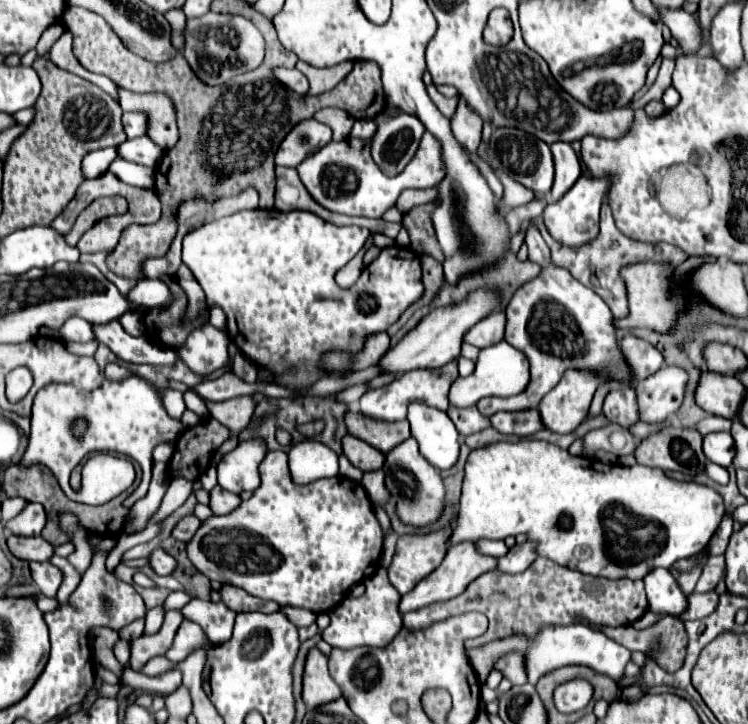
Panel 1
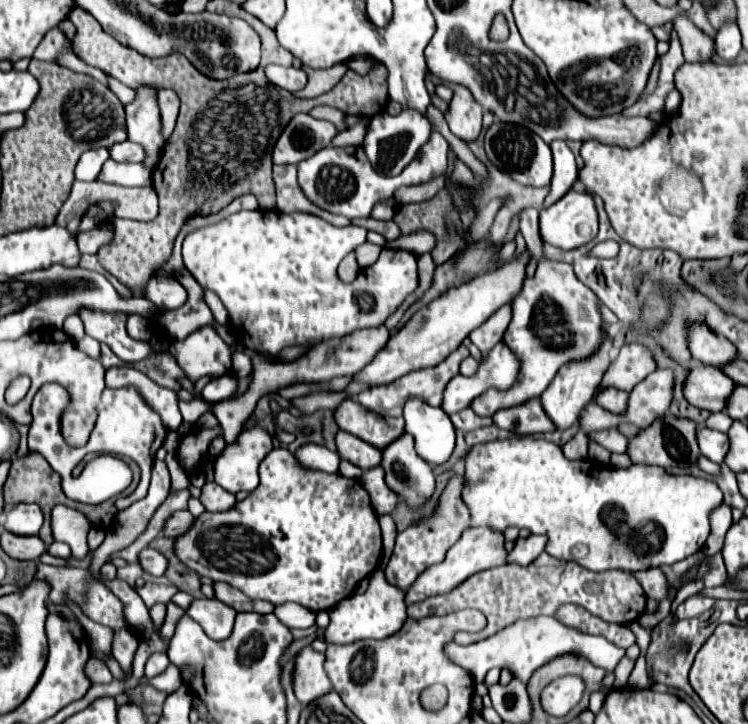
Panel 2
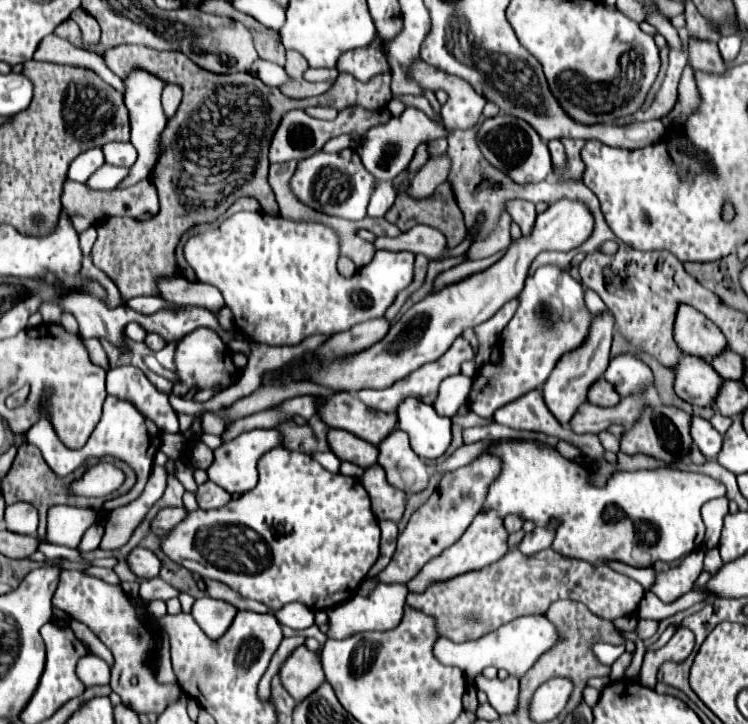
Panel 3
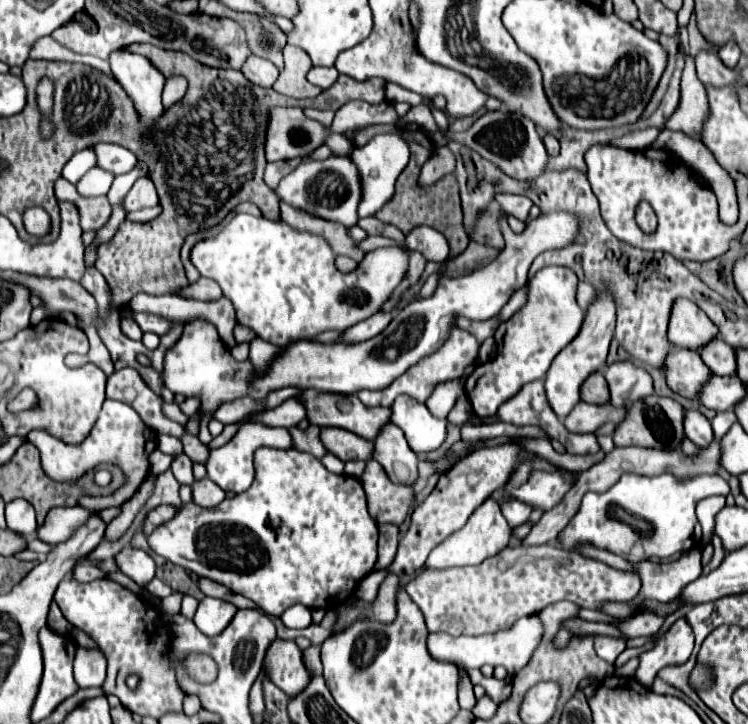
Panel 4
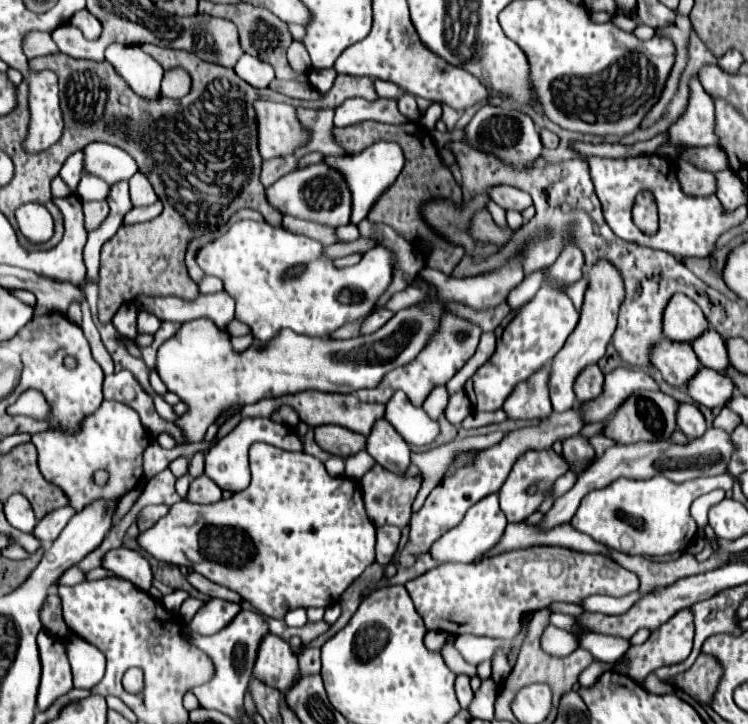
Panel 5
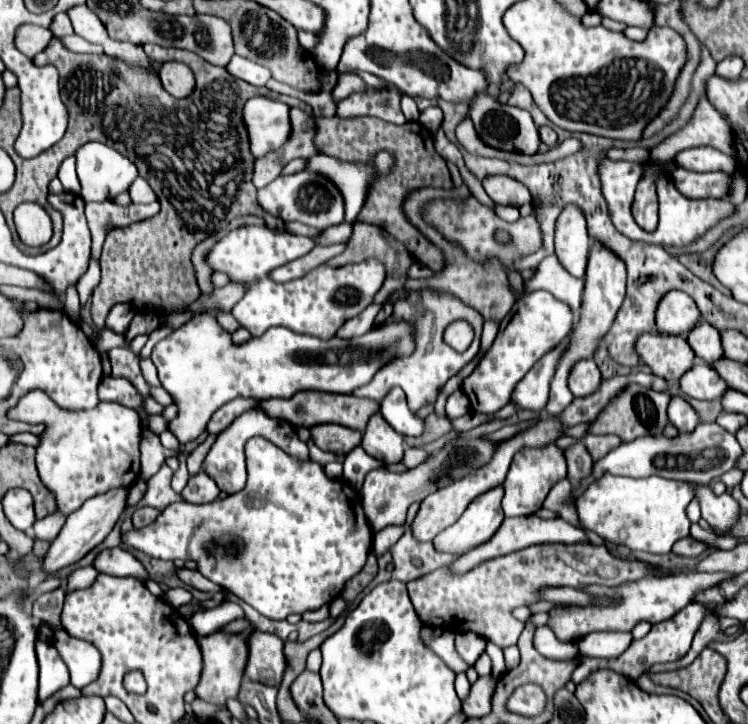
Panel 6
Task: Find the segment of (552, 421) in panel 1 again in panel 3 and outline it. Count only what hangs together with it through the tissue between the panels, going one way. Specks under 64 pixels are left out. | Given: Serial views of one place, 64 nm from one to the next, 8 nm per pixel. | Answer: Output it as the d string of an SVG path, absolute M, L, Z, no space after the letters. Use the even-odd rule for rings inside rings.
M602 312L598 316L594 316L590 330L588 330L588 338L574 350L566 352L554 366L552 374L548 376L548 380L544 382L542 394L546 400L548 410L552 410L552 414L556 416L556 420L560 424L568 424L572 414L576 412L576 408L586 402L586 394L588 388L604 374L604 370L608 368L608 358L610 358L610 344L612 344L612 334L614 334L614 316L610 312Z

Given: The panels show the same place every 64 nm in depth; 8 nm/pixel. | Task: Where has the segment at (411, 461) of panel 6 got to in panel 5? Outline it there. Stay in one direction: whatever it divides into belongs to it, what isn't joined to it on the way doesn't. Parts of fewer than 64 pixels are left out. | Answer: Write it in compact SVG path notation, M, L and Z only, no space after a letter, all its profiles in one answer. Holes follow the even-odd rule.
M492 432L486 436L474 436L474 438L464 438L464 440L452 440L440 448L432 448L428 452L412 452L412 464L422 468L422 474L426 476L424 486L420 490L420 494L416 496L412 504L412 512L417 512L424 504L426 496L430 494L430 490L438 484L442 472L446 470L446 466L450 464L452 456L464 450L486 450L492 444L498 444L504 438L504 432Z

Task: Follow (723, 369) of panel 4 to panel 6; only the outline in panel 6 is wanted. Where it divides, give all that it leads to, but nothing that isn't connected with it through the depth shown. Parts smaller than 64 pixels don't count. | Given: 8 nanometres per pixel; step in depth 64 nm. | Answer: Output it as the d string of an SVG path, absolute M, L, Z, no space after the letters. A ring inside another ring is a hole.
M700 320L688 334L686 334L688 344L692 346L692 350L696 352L696 356L700 356L704 362L712 364L714 360L718 360L722 356L722 344L720 344L720 332L710 326L708 322Z

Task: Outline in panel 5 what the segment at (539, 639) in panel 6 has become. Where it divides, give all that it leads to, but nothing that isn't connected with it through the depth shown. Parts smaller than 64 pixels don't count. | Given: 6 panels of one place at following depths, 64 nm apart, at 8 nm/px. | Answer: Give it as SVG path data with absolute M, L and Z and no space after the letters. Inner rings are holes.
M548 626L540 638L542 650L552 652L552 656L568 656L572 650L578 648L578 638L566 630L556 626Z

